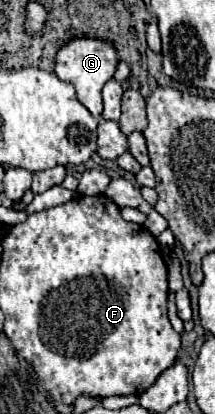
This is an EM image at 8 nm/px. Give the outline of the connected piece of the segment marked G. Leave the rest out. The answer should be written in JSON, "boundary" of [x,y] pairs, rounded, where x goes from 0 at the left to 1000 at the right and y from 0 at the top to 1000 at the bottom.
{"boundary":[[[349,89],[274,114],[256,128],[256,181],[284,196],[321,196],[358,215],[358,239],[423,268],[442,287],[470,287],[470,210],[526,186],[553,152],[544,118],[516,99]]]}

